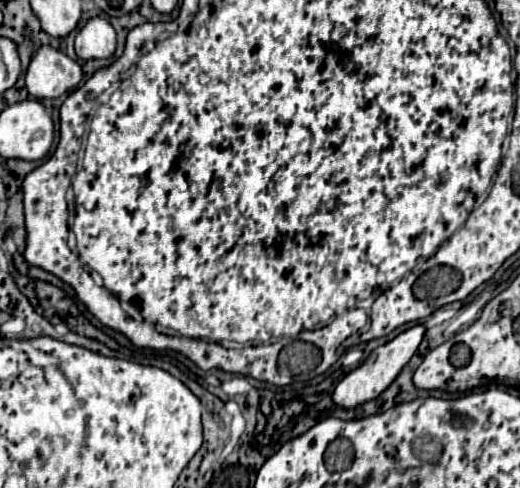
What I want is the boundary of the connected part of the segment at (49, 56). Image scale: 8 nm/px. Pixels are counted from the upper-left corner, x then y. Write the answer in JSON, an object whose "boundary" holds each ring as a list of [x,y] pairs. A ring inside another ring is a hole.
{"boundary":[[[40,45],[26,71],[26,89],[32,97],[60,97],[82,81],[82,67],[60,49]]]}

